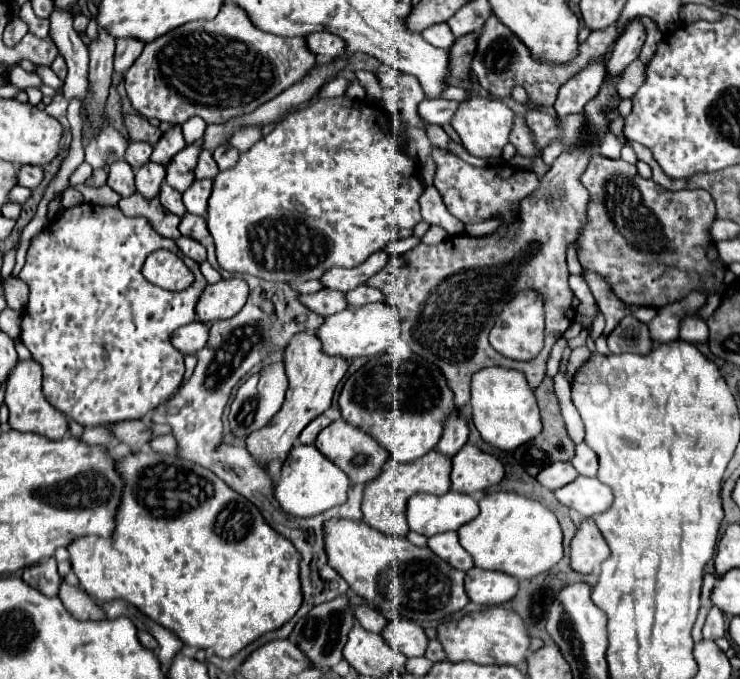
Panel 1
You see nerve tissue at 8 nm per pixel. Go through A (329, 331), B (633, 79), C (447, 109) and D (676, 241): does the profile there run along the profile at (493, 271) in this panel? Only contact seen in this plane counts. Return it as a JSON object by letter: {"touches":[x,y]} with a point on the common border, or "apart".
{"A":{"touches":[395,307]},"B":{"touches":[620,77]},"C":"apart","D":{"touches":[588,194]}}

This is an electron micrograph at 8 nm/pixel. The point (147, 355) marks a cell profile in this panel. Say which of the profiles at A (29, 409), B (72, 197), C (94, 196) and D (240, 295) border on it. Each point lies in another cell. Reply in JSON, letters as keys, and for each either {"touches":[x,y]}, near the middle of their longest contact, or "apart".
{"A":{"touches":[44,393]},"B":{"touches":[74,205]},"C":{"touches":[100,204]},"D":{"touches":[198,300]}}

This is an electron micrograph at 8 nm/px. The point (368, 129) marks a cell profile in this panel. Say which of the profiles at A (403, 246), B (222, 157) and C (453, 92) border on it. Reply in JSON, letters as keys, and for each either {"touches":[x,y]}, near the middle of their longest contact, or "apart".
{"A":{"touches":[397,239]},"B":{"touches":[234,165]},"C":"apart"}

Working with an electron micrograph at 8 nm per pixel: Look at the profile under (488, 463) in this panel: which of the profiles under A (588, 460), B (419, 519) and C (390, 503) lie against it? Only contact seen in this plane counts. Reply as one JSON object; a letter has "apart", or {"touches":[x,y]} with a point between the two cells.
{"A":"apart","B":{"touches":[463,493]},"C":{"touches":[450,473]}}

